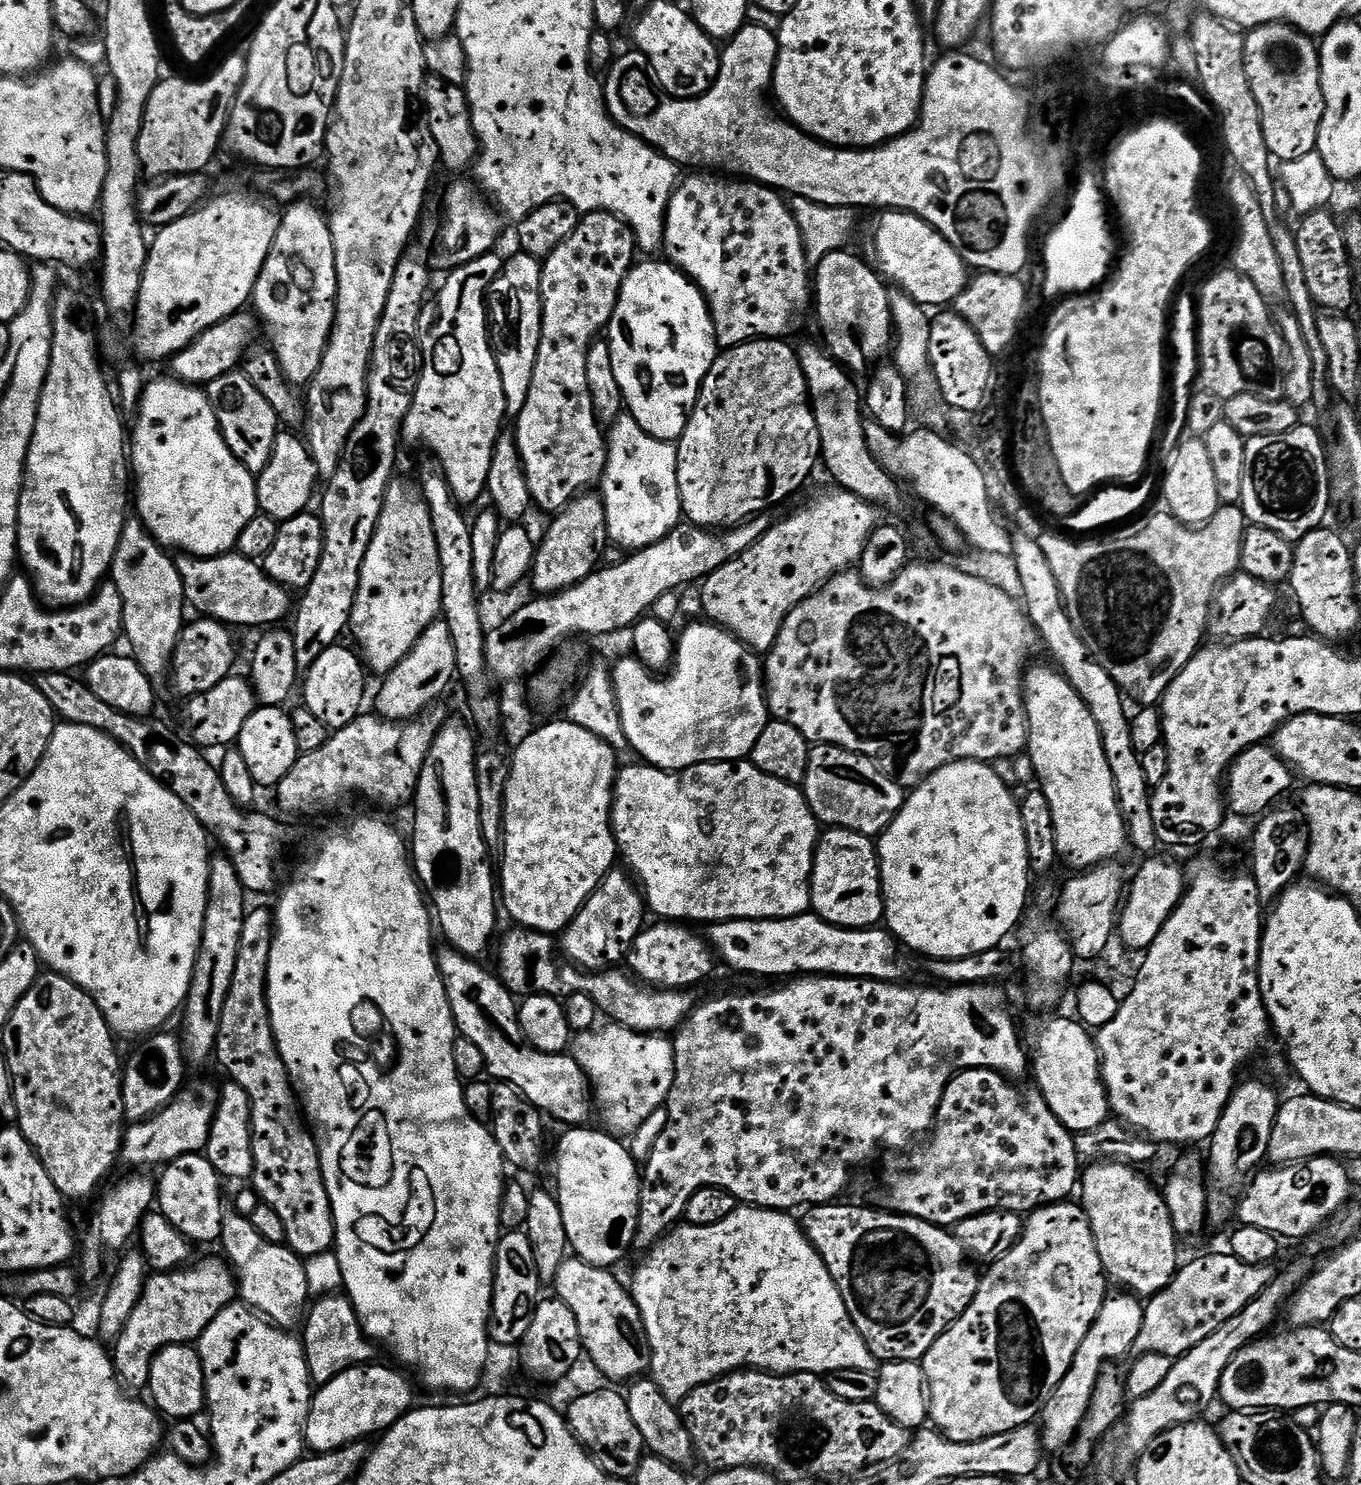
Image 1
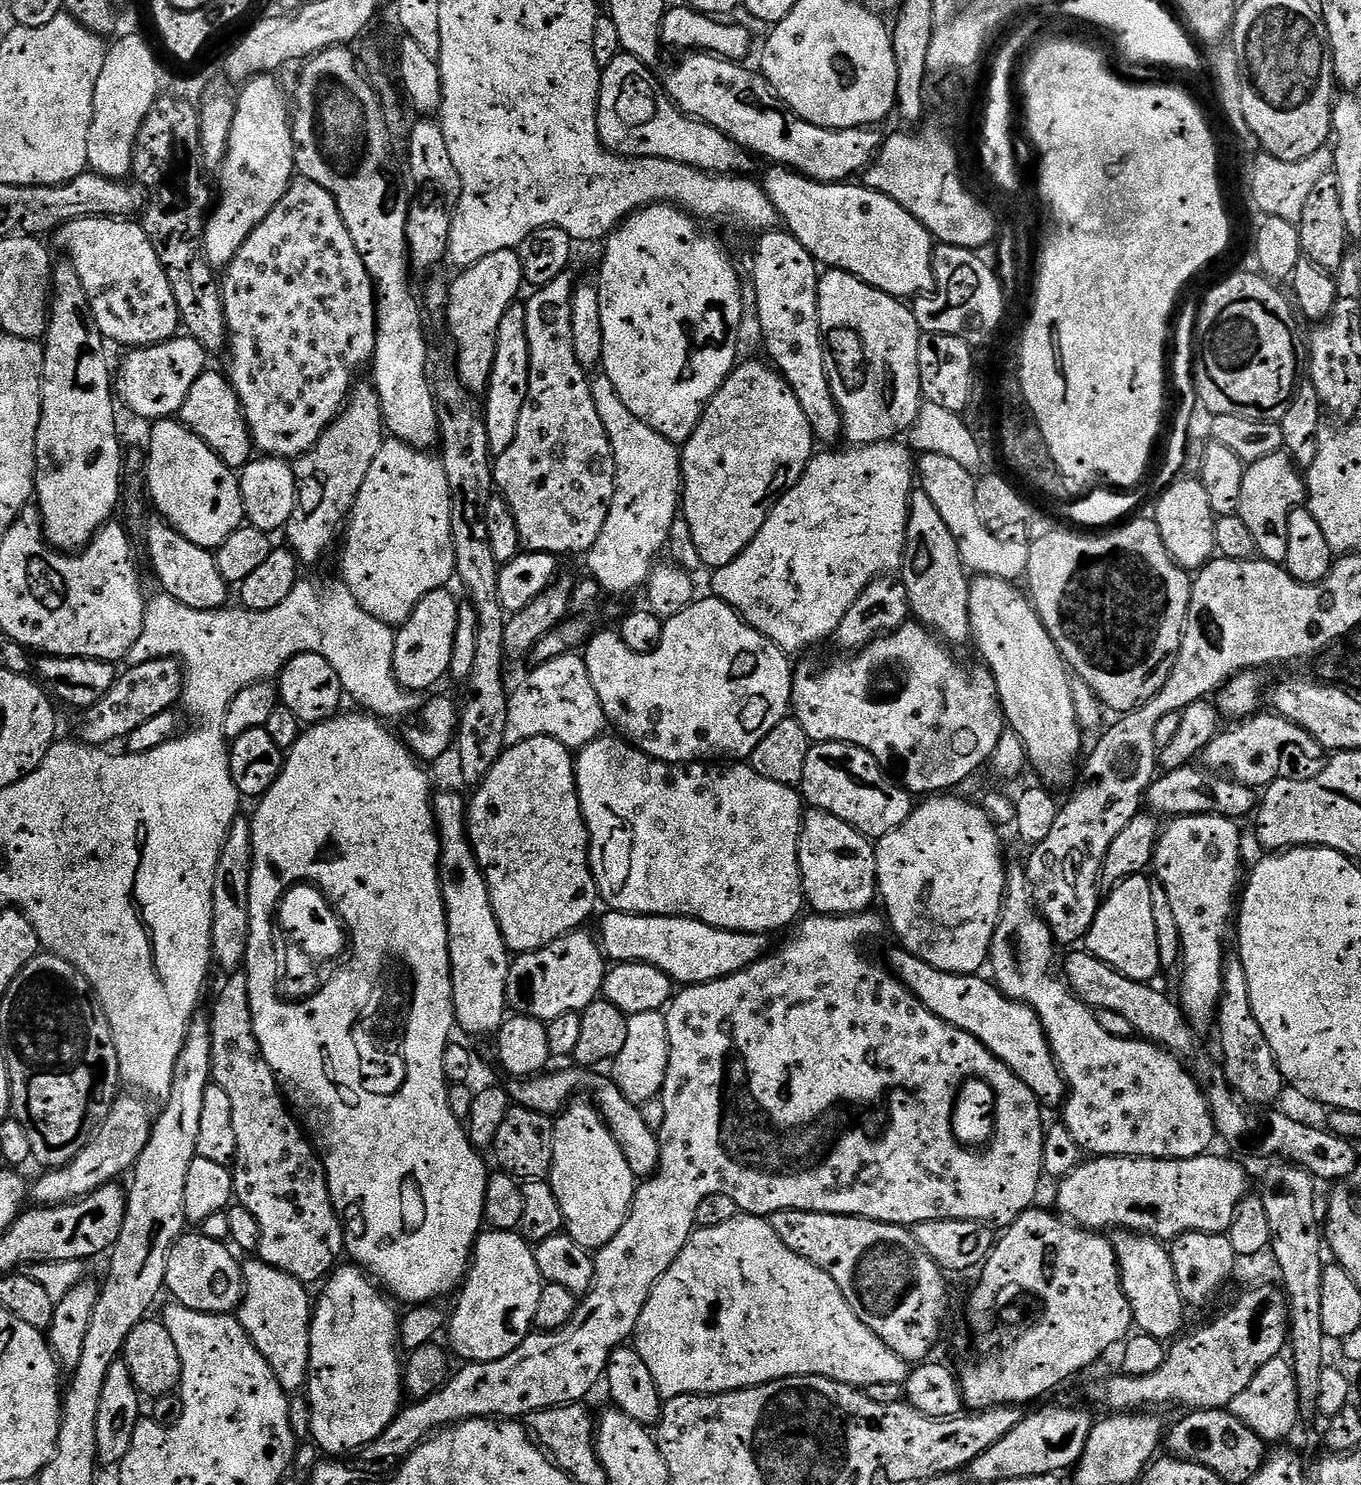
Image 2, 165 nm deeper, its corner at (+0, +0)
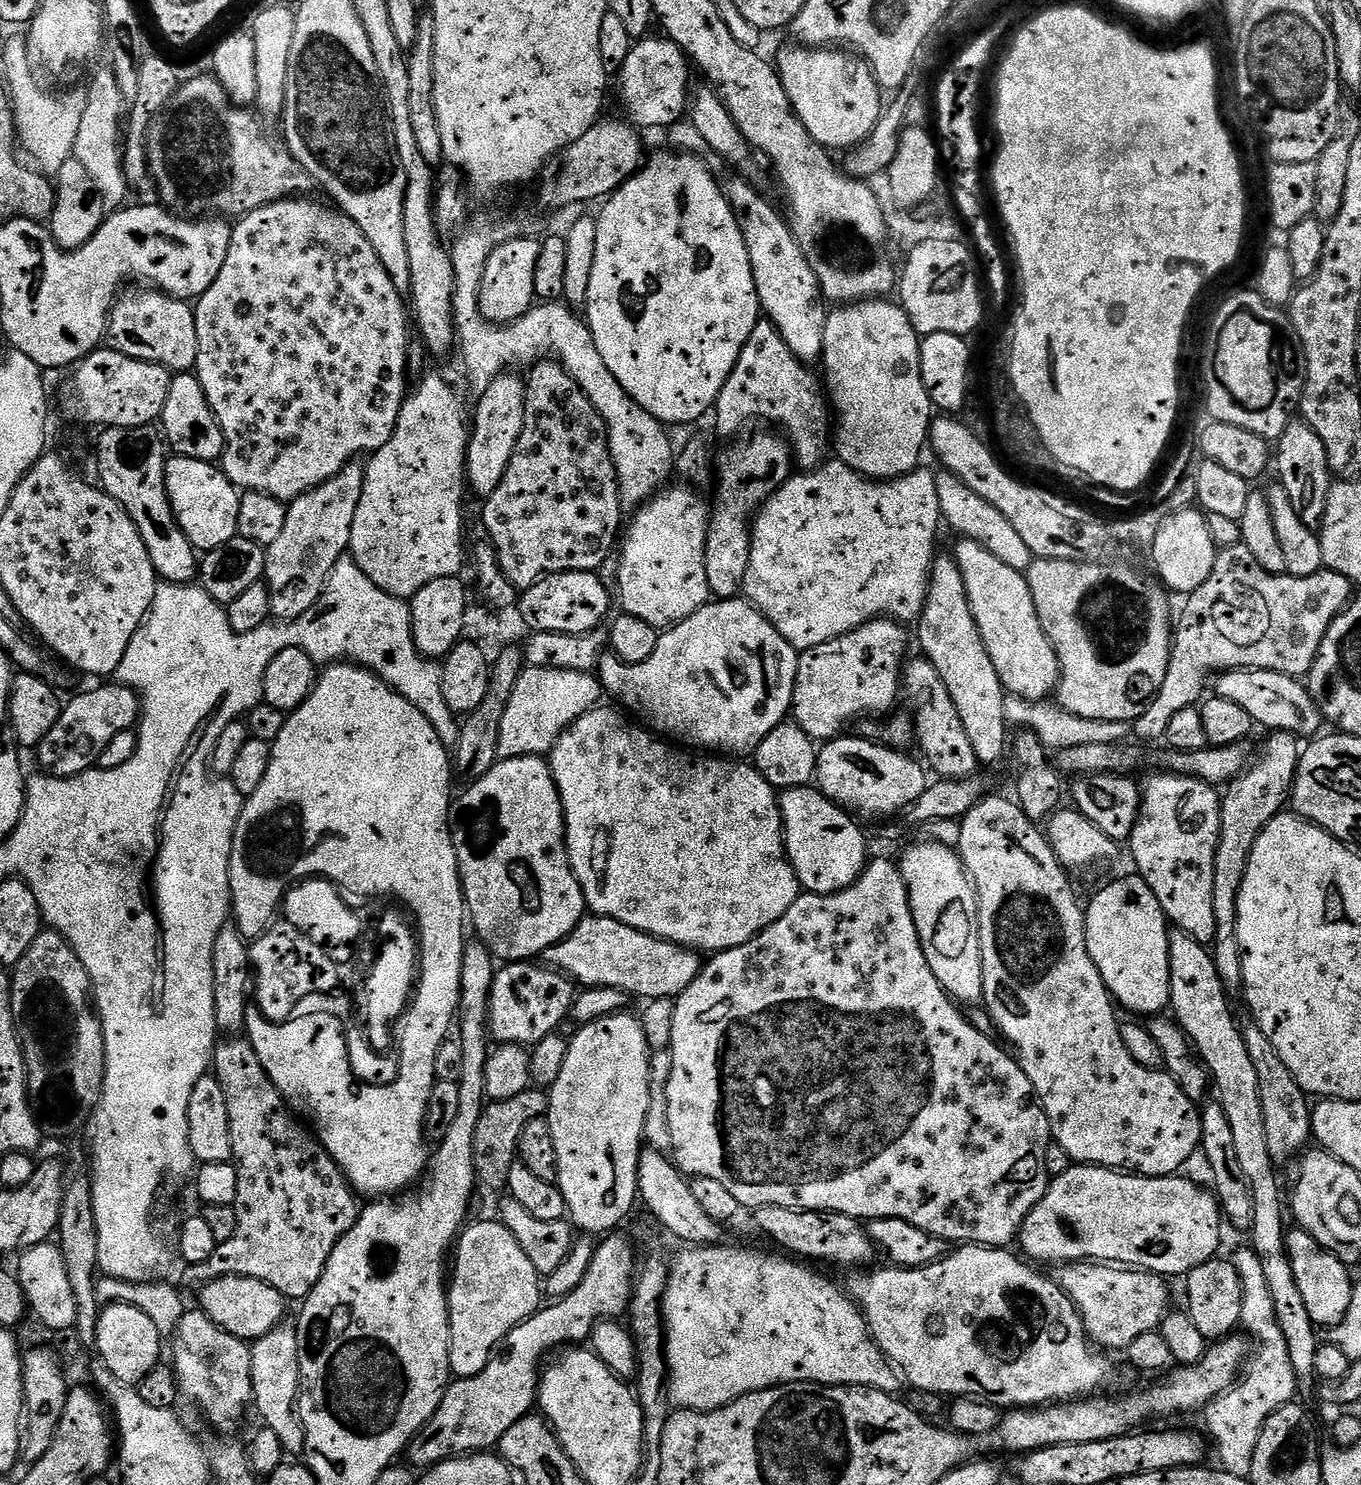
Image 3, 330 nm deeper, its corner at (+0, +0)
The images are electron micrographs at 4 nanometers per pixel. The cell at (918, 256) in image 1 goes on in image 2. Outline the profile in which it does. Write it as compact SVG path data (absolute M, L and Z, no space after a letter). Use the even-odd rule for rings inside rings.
M772 166L769 169L762 177L766 194L770 202L774 202L774 210L778 210L783 227L794 238L798 238L802 246L806 246L817 265L828 270L840 268L843 272L854 274L862 282L897 298L915 298L932 291L936 282L932 273L934 237L926 231L922 222L918 222L906 209L898 206L894 198L875 192L873 188L860 182L820 184L790 168Z

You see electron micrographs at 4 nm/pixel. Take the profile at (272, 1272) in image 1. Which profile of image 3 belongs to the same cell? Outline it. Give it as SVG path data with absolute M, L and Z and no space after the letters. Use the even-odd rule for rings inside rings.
M285 1322L251 1345L252 1404L254 1412L261 1416L263 1427L274 1430L292 1458L303 1457L306 1430L300 1421L300 1371L298 1370L298 1334L291 1323Z

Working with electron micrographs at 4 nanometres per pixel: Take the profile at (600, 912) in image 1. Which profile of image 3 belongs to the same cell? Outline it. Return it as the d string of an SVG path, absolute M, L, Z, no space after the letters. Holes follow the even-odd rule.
M508 962L497 971L492 983L490 1006L488 1007L488 1031L496 1044L522 1044L531 1046L557 1031L560 1023L569 1019L572 1001L576 999L577 989L573 981L554 968L541 966L536 962Z

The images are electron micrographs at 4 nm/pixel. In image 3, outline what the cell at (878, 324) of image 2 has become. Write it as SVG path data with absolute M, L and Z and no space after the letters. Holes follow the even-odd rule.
M888 298L857 300L828 313L824 335L822 380L834 409L834 456L870 480L897 480L921 467L920 455L930 444L934 409L920 373L920 341L916 327L899 303Z

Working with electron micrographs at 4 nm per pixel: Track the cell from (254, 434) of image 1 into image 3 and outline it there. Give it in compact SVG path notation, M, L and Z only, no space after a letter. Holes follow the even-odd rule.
M195 371L173 375L158 424L167 447L177 456L216 464L224 455L222 426L218 426L218 418L214 410L210 410L210 402L206 402L206 390L202 390L202 382L198 382Z

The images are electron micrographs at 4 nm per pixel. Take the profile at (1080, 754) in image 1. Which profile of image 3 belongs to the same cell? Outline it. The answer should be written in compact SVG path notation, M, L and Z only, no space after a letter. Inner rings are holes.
M960 538L955 542L954 557L965 582L970 610L1005 693L1047 701L1060 683L1060 663L1046 630L1042 630L1042 622L1038 622L1027 575L1006 566L1002 558L994 558L994 554L976 540Z

